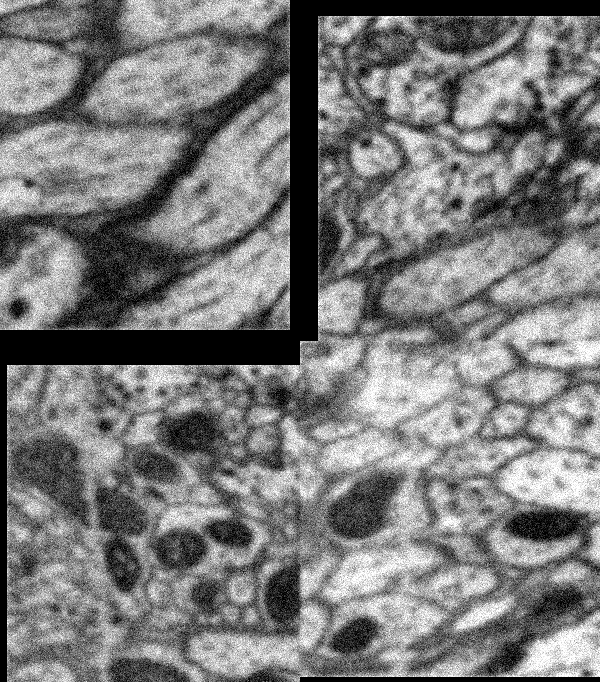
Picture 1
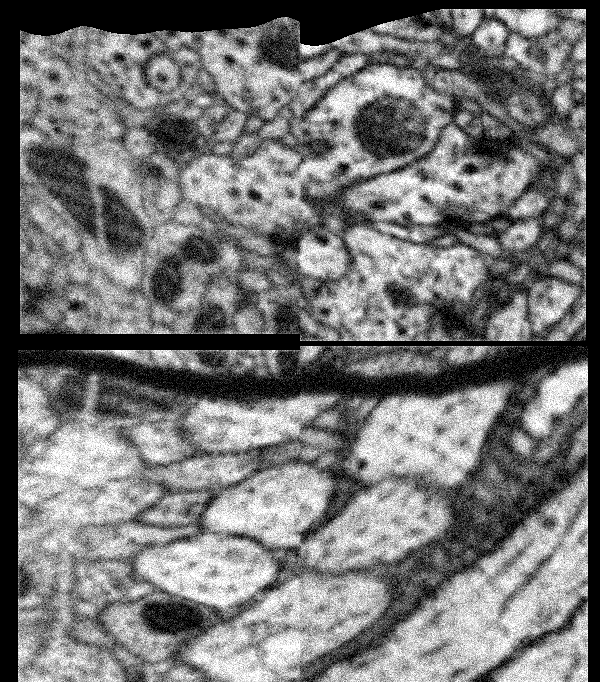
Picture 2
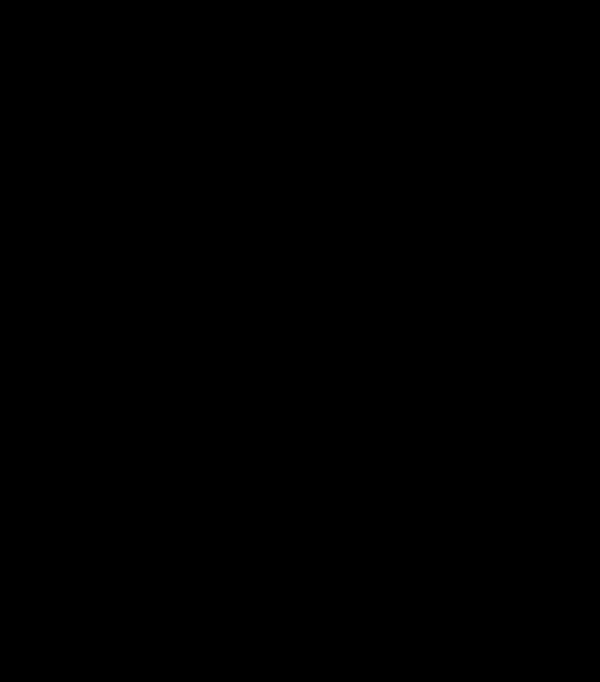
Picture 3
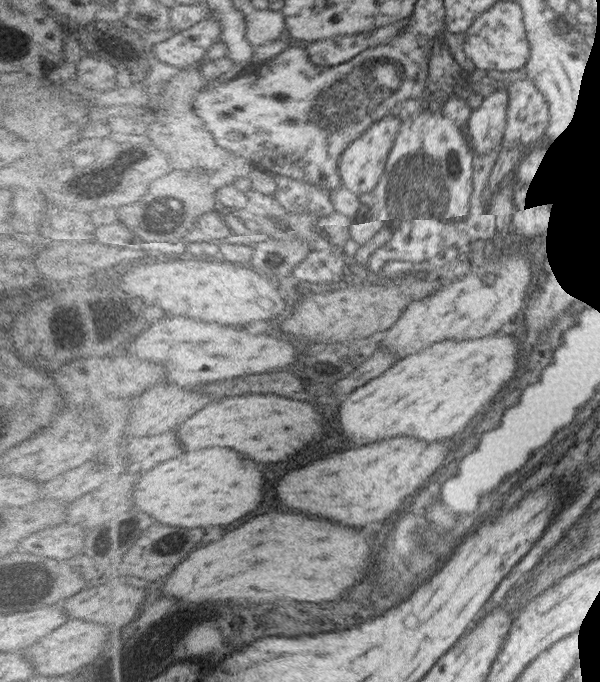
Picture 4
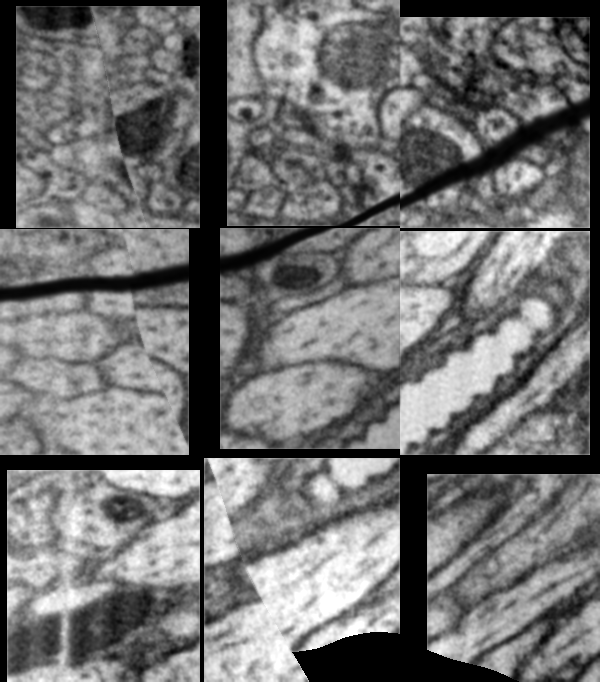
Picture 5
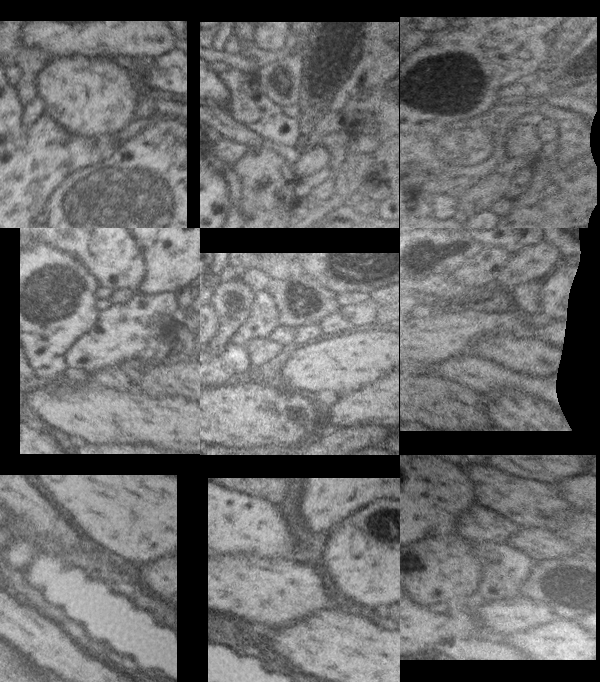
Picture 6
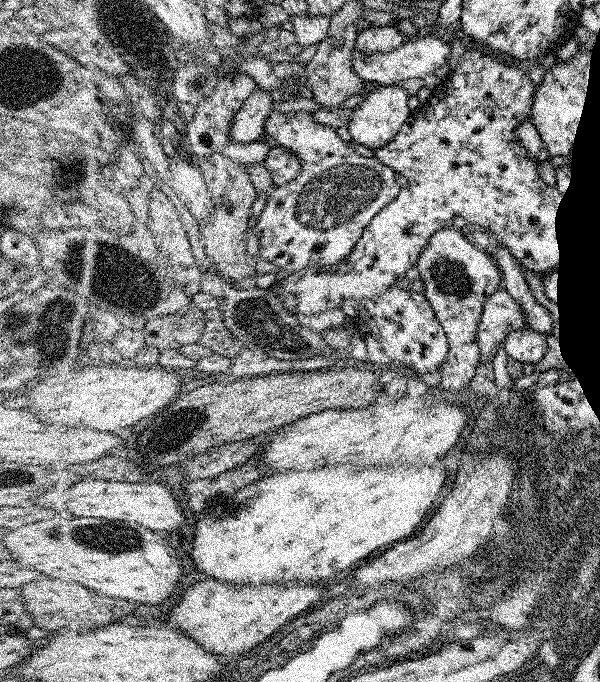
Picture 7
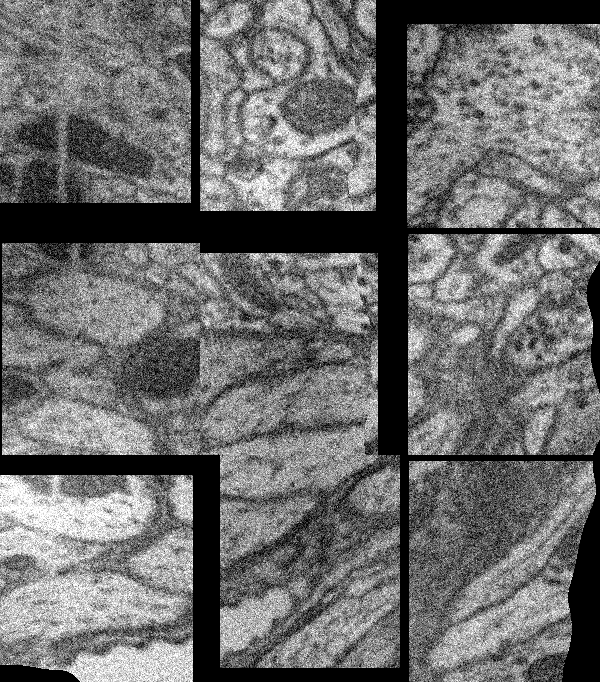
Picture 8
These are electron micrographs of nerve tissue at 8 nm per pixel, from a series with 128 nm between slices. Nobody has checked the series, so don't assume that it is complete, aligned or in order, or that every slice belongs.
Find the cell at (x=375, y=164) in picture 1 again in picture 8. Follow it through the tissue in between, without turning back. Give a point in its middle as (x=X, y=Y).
(x=515, y=85)

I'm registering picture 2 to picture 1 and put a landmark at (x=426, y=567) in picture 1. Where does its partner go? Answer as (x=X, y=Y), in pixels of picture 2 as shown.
(x=78, y=638)

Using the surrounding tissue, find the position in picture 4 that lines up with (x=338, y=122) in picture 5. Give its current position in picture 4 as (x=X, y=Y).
(x=305, y=191)

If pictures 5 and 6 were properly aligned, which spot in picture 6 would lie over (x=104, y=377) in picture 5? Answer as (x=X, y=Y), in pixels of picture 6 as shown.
(x=393, y=486)

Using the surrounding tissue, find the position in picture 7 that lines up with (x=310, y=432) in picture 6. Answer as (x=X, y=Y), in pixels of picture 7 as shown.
(x=173, y=445)

